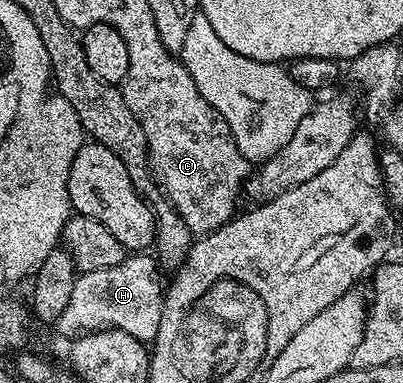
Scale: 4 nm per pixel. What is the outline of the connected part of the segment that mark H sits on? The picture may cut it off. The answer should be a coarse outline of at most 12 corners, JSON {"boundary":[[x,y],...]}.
{"boundary":[[154,254],[82,272],[53,325],[153,341],[165,294]]}

